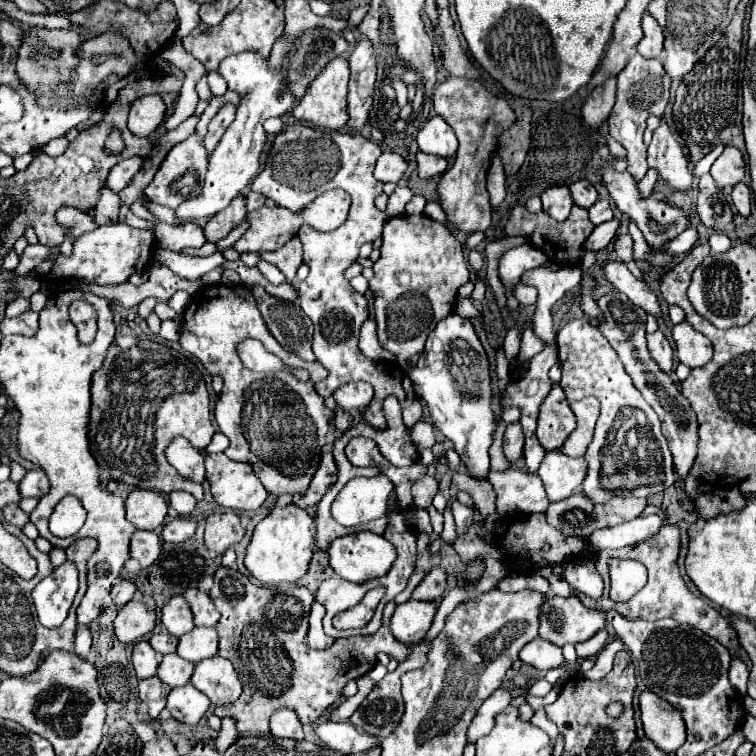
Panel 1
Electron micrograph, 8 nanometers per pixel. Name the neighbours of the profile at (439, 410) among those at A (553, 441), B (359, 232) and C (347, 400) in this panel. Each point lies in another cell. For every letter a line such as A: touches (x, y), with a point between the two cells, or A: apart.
A: apart
B: touches (413, 387)
C: apart

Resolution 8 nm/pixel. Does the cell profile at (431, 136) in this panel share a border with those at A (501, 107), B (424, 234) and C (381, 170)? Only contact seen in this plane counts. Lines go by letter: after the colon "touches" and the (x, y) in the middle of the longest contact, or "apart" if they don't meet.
A: touches (452, 129)
B: apart
C: apart

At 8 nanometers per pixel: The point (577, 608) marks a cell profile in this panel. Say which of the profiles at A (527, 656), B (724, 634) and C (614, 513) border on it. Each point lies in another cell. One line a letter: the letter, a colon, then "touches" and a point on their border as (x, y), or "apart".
A: touches (549, 642)
B: touches (586, 606)
C: apart

